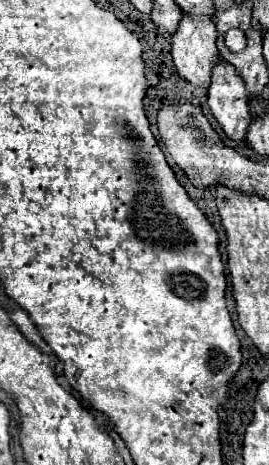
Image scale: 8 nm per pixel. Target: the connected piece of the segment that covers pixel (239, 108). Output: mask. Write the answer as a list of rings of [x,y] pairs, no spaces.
[[[224,60],[214,66],[212,86],[208,90],[208,106],[226,132],[236,142],[246,140],[246,130],[252,122],[244,80],[238,76],[234,66]]]

